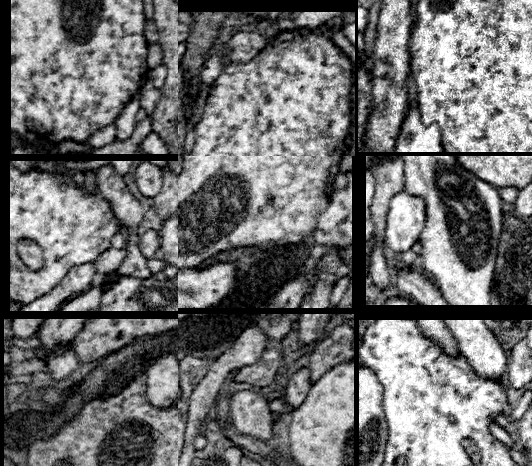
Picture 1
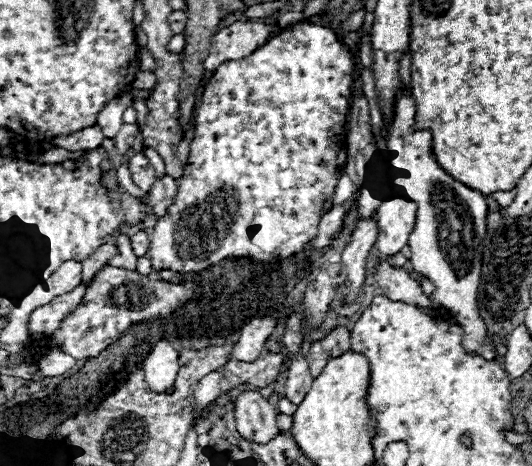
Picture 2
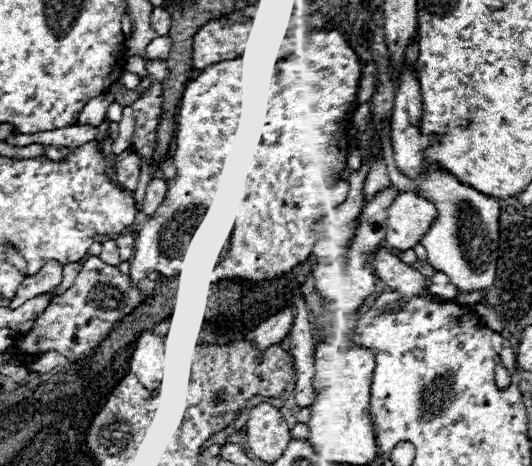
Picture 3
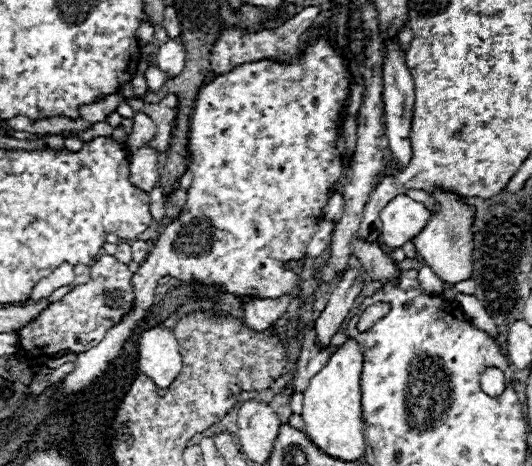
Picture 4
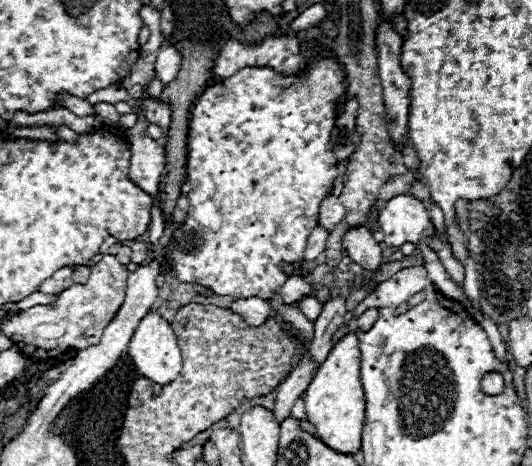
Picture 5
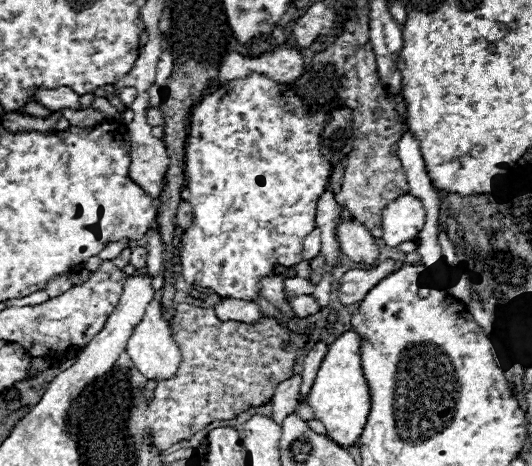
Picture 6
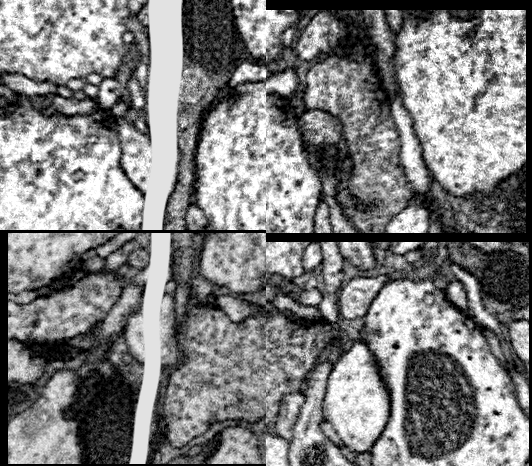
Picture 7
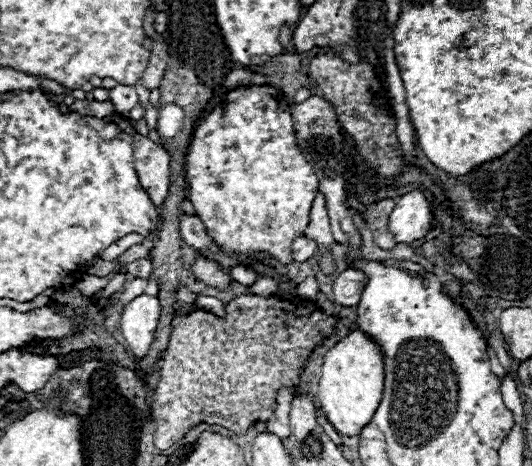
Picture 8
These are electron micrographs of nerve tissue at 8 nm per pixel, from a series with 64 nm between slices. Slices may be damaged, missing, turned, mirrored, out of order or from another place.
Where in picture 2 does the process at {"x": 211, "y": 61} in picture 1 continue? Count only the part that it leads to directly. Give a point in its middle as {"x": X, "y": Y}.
{"x": 242, "y": 39}

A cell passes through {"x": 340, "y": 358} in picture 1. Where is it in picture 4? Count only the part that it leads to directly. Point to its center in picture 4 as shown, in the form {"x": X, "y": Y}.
{"x": 312, "y": 358}

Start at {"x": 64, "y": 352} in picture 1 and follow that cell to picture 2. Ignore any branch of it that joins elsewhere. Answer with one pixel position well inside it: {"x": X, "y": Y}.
{"x": 53, "y": 363}

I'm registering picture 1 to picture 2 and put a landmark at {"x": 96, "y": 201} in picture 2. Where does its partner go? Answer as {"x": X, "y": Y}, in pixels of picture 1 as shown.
{"x": 105, "y": 206}

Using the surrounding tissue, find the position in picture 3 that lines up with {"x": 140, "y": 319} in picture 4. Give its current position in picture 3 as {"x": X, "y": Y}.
{"x": 128, "y": 318}

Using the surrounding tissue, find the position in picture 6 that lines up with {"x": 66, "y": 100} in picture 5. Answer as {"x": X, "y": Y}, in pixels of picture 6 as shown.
{"x": 66, "y": 100}

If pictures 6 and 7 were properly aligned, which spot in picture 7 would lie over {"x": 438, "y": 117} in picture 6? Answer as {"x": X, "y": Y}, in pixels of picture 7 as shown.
{"x": 442, "y": 128}

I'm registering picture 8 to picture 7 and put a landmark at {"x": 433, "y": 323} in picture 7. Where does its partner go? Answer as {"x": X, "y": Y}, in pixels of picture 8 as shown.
{"x": 428, "y": 312}

